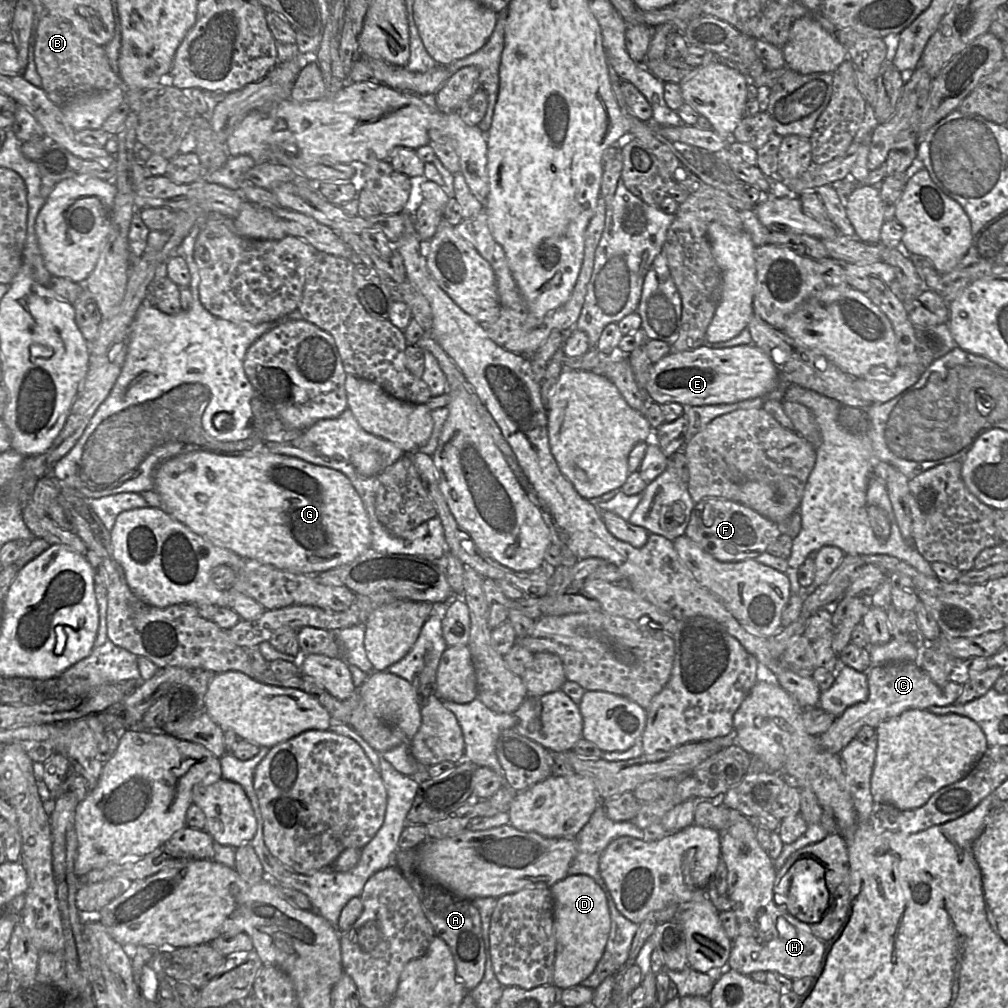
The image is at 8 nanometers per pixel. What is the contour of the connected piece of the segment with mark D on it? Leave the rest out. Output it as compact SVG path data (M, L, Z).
M586 874L567 875L551 887L554 902L555 959L552 984L559 990L579 985L595 969L610 933L606 895Z

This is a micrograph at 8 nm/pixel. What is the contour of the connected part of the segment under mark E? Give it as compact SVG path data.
M753 342L714 349L702 345L696 349L669 353L651 364L646 392L659 405L679 403L684 407L731 404L762 397L778 386L779 371L772 359Z

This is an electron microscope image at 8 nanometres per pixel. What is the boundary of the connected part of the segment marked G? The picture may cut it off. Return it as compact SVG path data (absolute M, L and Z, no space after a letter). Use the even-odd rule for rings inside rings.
M208 452L180 454L158 466L154 475L154 491L161 499L162 508L170 516L214 545L230 550L243 559L255 560L293 573L316 575L348 564L371 548L372 532L367 512L347 477L332 468L311 464L299 458L281 454L260 454L254 457L221 456Z

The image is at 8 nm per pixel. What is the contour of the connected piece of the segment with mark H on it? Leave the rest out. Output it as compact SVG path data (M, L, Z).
M739 811L729 812L730 826L720 832L720 851L725 849L725 840L732 839L735 846L741 847L744 860L749 860L757 883L748 884L747 895L731 894L728 899L736 916L738 935L732 941L728 968L744 975L756 971L778 972L791 980L803 977L813 977L812 983L817 983L824 967L820 968L826 941L816 938L810 925L792 916L785 906L776 904L774 900L774 883L777 870L774 861L767 851L761 848L756 839L755 830L750 819Z

